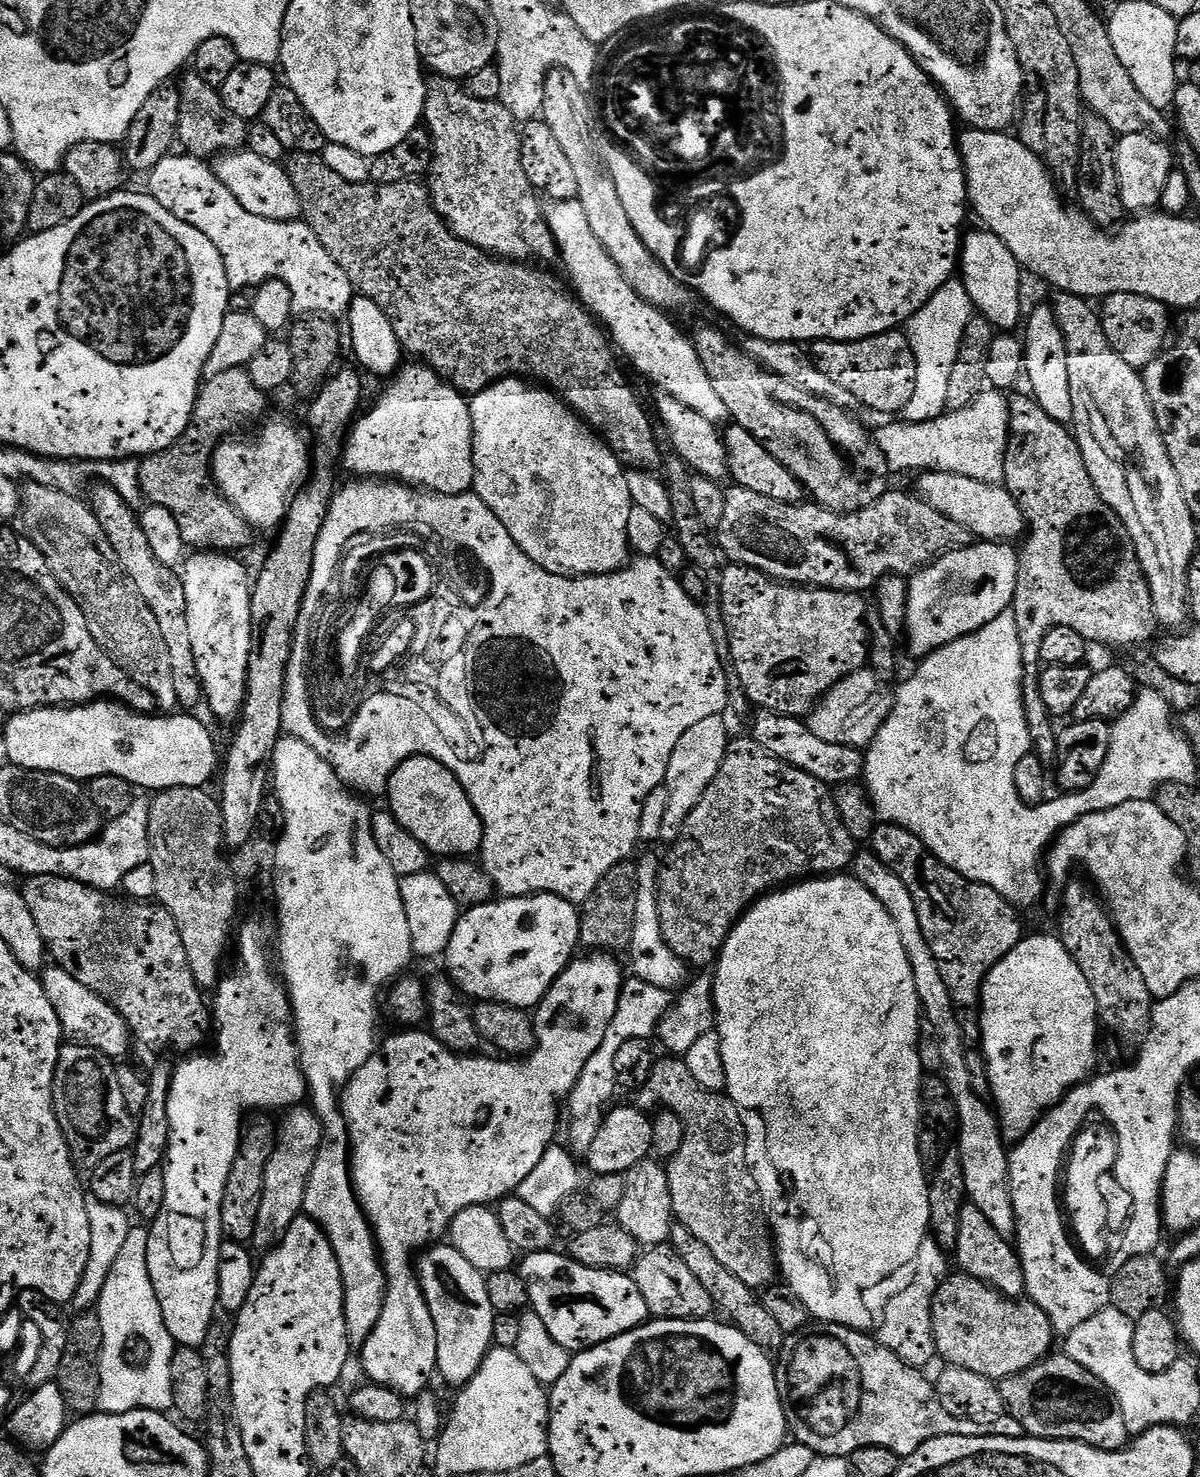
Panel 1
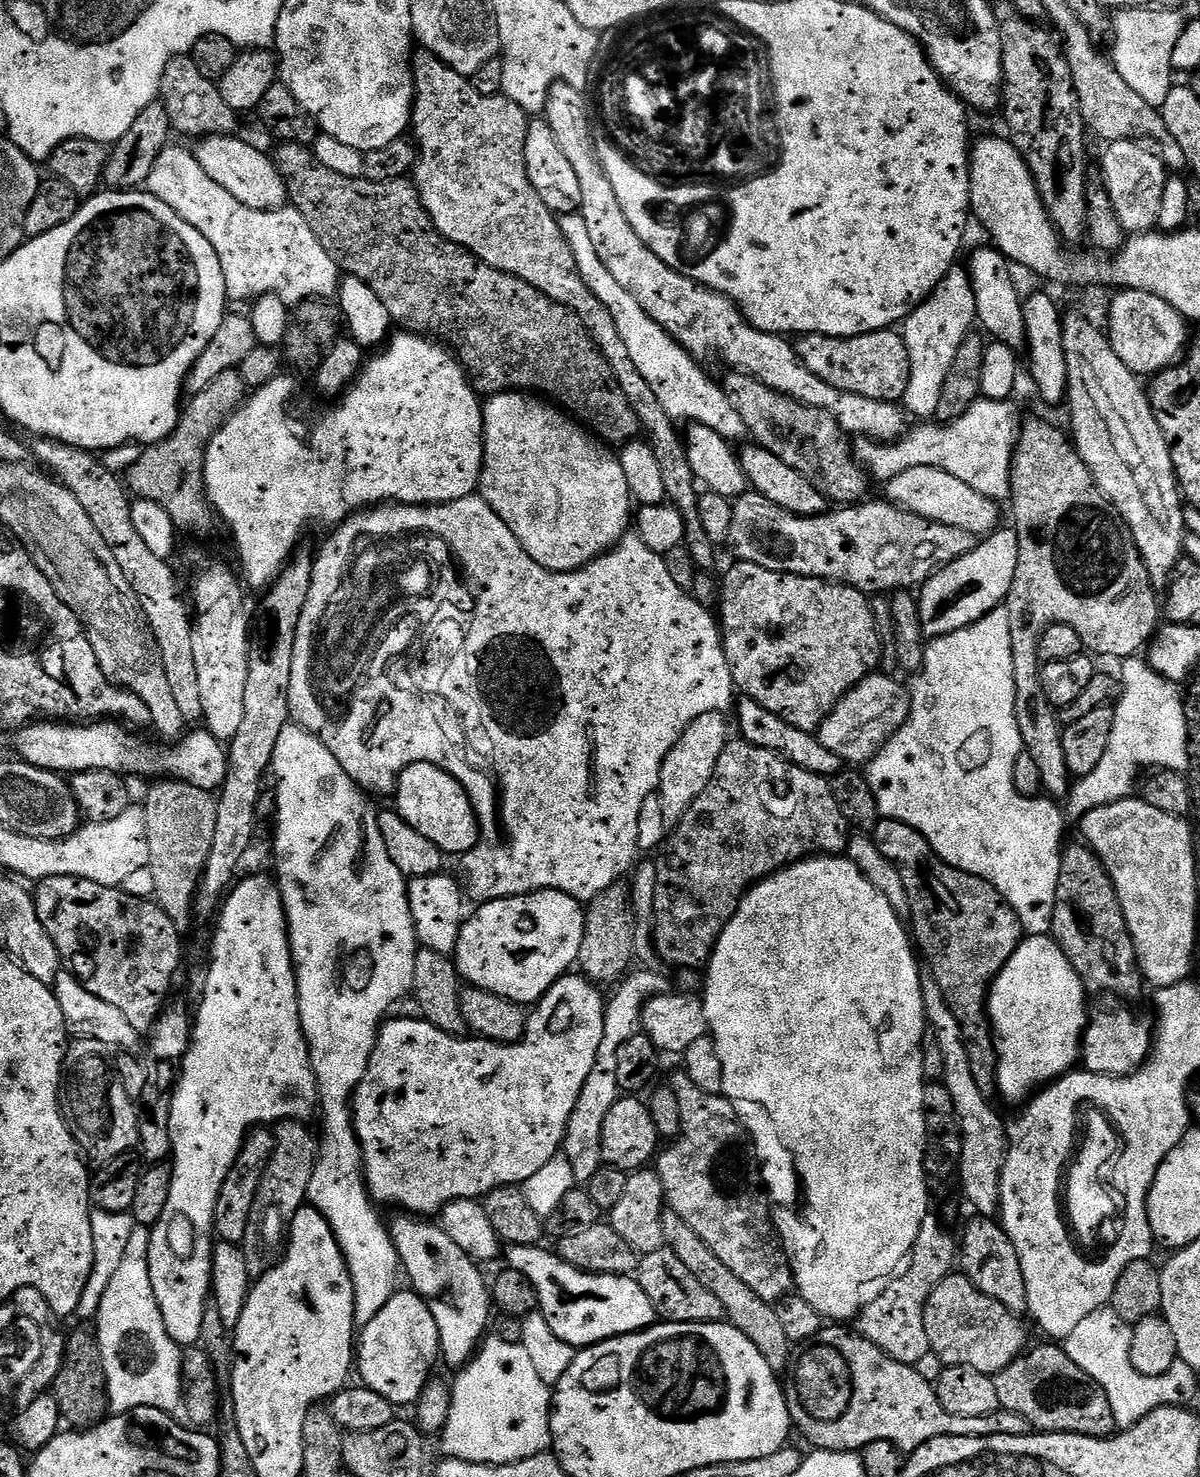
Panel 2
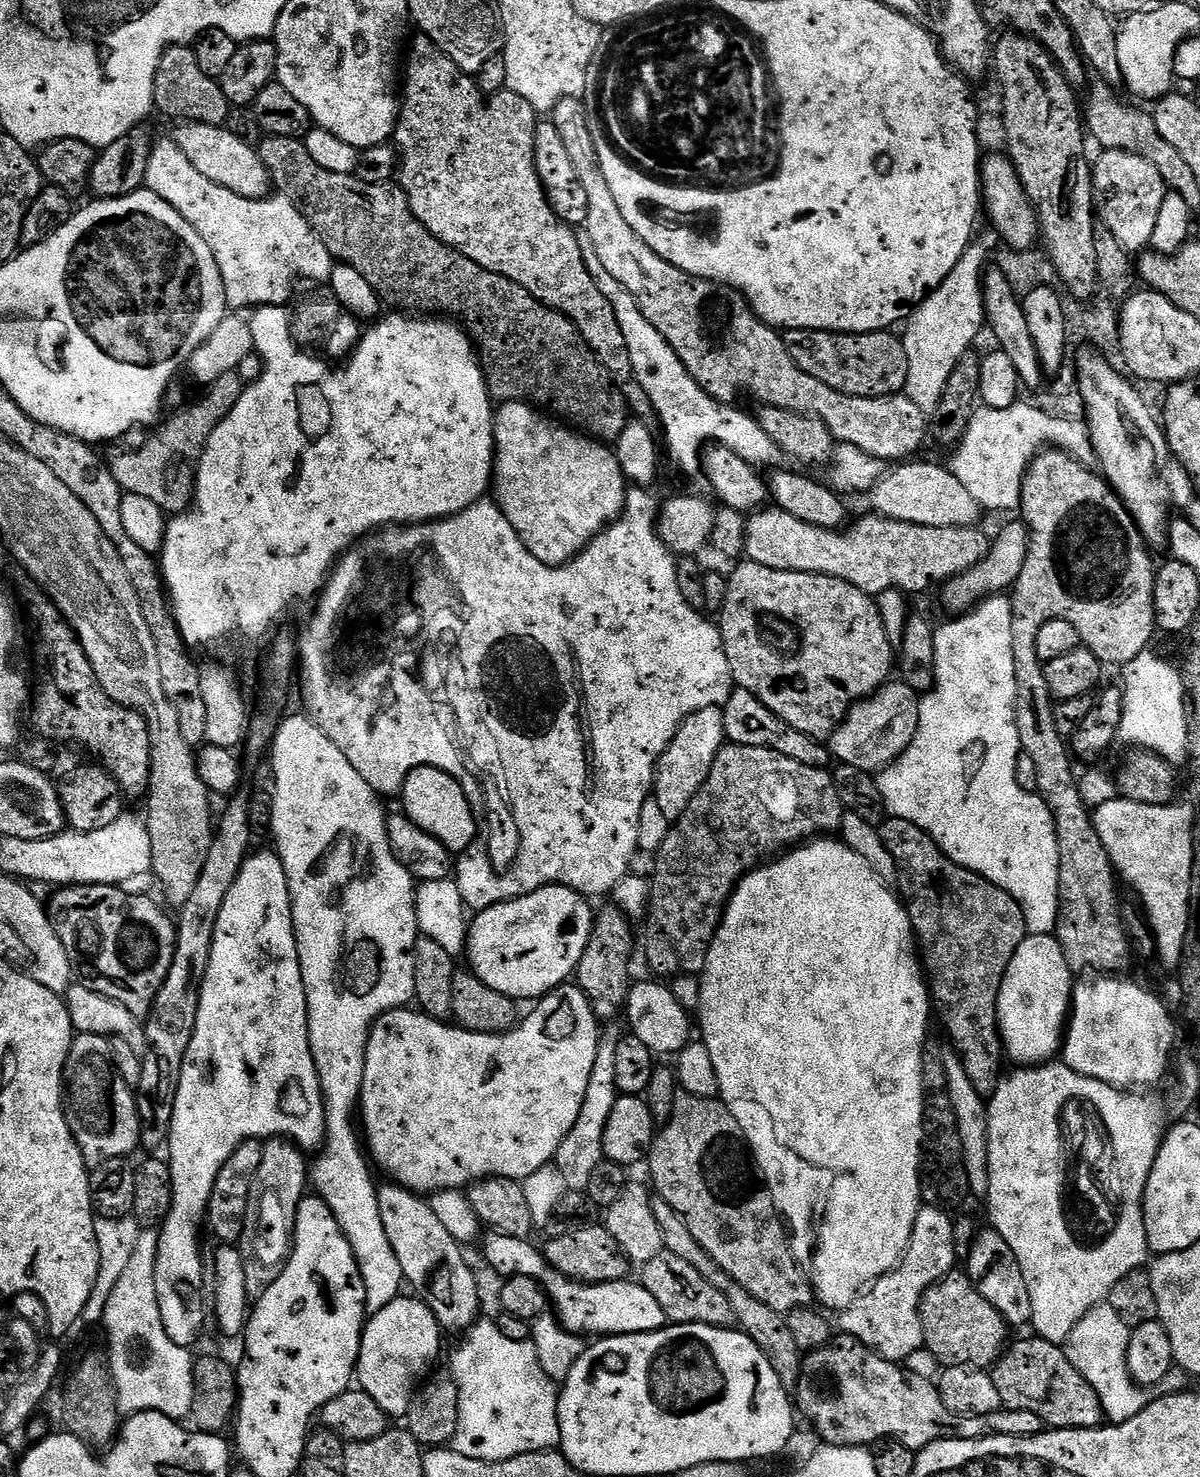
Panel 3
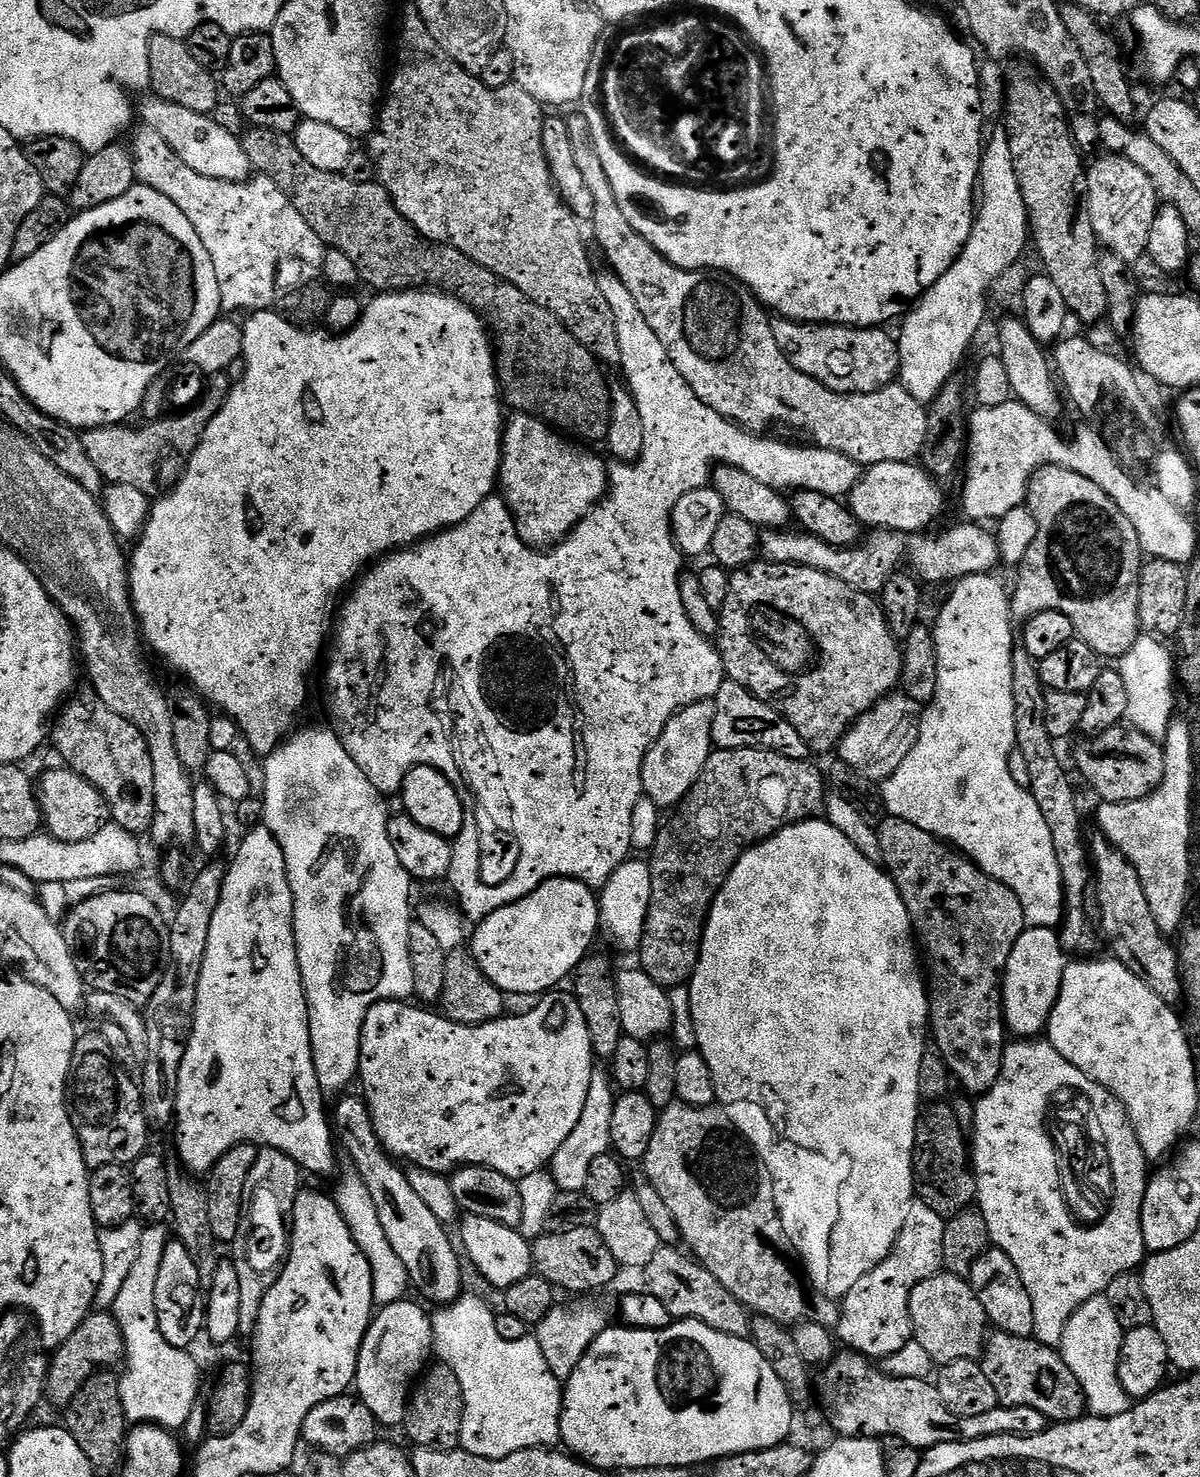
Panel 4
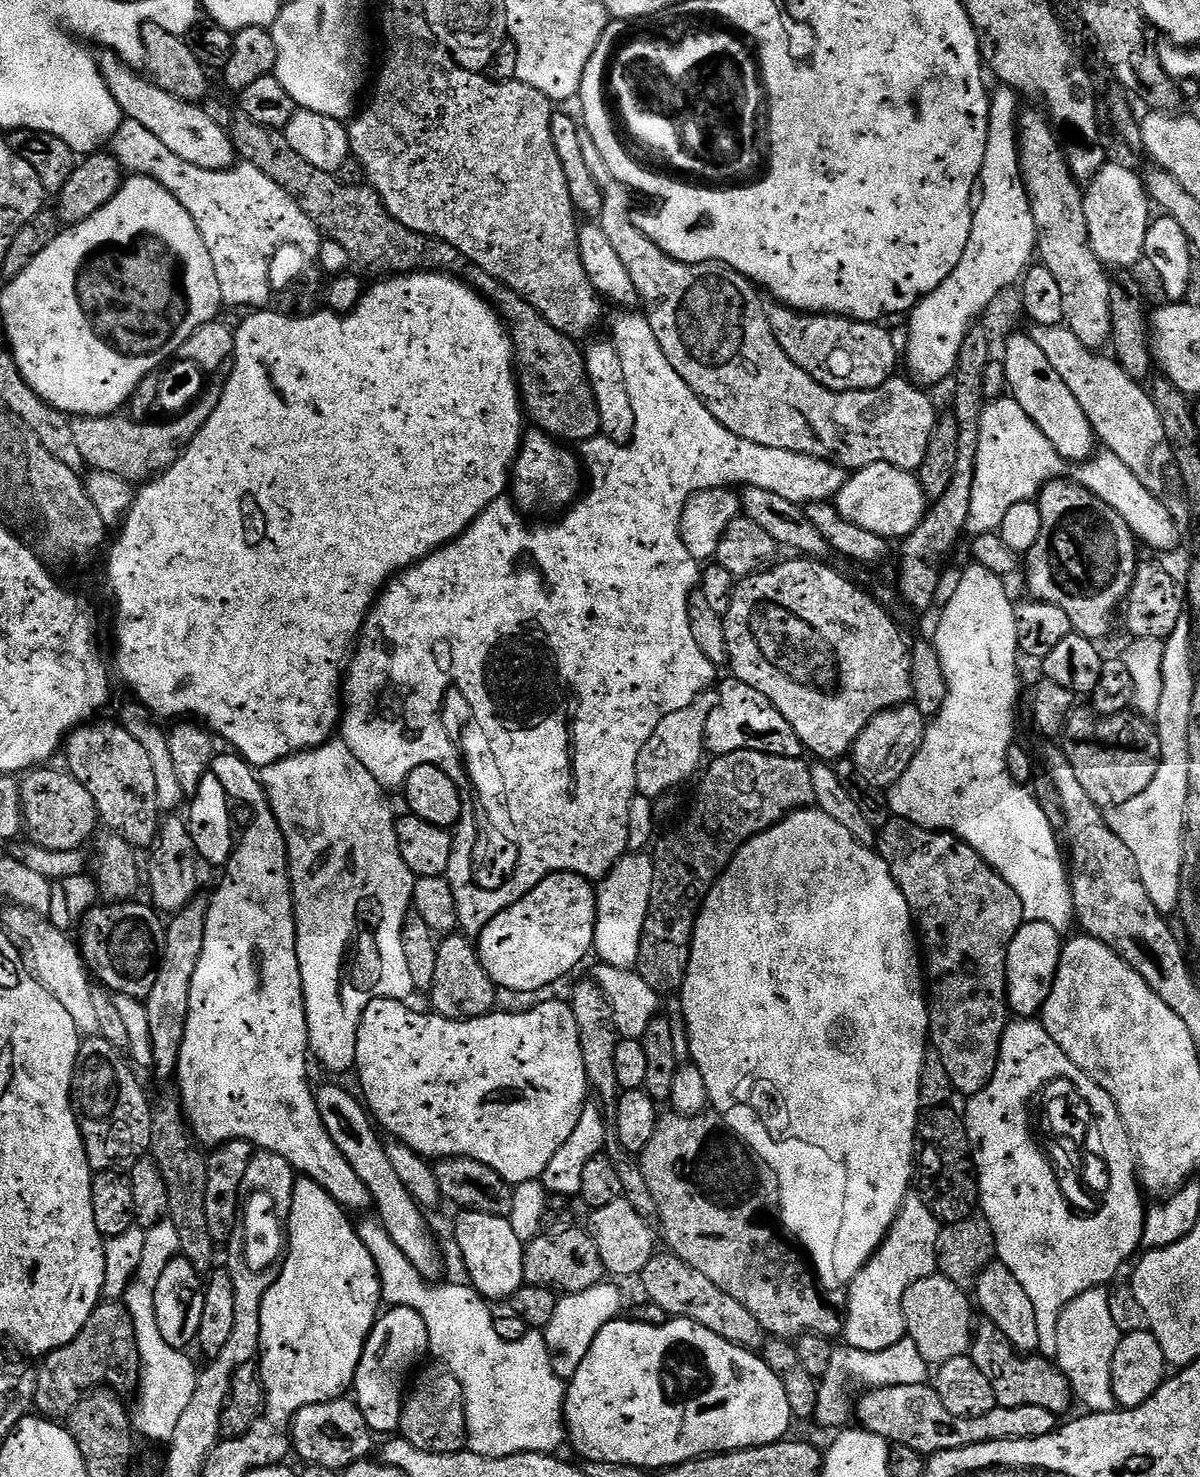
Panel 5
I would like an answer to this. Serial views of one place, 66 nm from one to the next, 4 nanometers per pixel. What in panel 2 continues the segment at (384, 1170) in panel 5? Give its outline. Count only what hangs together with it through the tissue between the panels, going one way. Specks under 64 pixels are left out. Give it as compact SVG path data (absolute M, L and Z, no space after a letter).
M400 1214L396 1221L391 1221L390 1231L396 1252L400 1255L403 1275L412 1279L411 1291L418 1293L428 1304L430 1314L434 1314L434 1322L438 1322L438 1338L440 1339L440 1355L443 1363L460 1370L476 1355L489 1331L490 1321L494 1316L494 1305L490 1295L490 1284L479 1272L477 1261L472 1260L456 1245L450 1234L446 1234L439 1223L429 1222L411 1214Z

